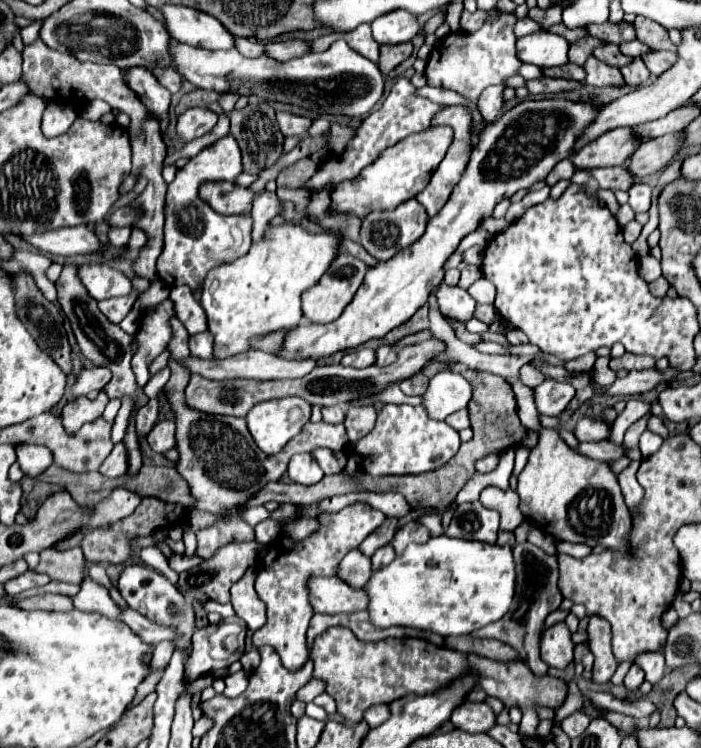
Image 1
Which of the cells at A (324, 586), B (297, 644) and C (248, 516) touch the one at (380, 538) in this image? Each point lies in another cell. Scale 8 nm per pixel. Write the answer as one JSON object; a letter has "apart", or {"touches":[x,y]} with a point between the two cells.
{"A":"apart","B":{"touches":[371,533]},"C":"apart"}

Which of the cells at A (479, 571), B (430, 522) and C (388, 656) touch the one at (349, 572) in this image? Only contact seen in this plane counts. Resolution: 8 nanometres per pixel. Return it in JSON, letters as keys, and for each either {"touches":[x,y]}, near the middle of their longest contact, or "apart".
{"A":{"touches":[369,579]},"B":"apart","C":"apart"}

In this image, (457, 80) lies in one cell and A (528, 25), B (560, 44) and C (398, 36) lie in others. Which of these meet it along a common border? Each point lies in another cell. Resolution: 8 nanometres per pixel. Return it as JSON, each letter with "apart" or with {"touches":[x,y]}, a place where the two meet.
{"A":{"touches":[514,27]},"B":{"touches":[516,51]},"C":"apart"}

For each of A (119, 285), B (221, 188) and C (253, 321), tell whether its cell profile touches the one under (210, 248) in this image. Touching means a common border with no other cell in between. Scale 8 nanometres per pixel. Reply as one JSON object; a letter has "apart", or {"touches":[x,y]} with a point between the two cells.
{"A":"apart","B":{"touches":[206,201]},"C":{"touches":[213,268]}}

